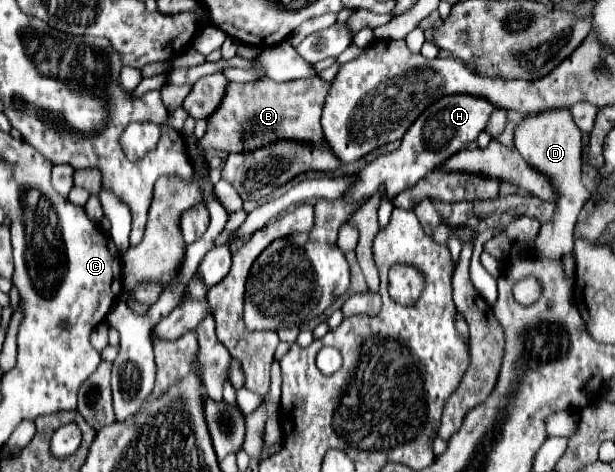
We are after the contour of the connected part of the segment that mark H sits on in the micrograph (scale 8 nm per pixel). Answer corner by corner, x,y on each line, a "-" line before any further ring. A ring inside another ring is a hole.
448,95
438,99
418,117
418,121
414,121
414,125
406,131
396,151
376,157
358,173
358,181
348,191
350,199
362,199
362,197
368,199
378,191
382,183
388,189
388,197
394,199
404,189
416,185
426,173
444,165
444,161
450,159
454,153
458,153
460,149
464,149
466,143
474,141
478,133
486,127
486,121
492,115
492,111
494,105
490,101
472,95

